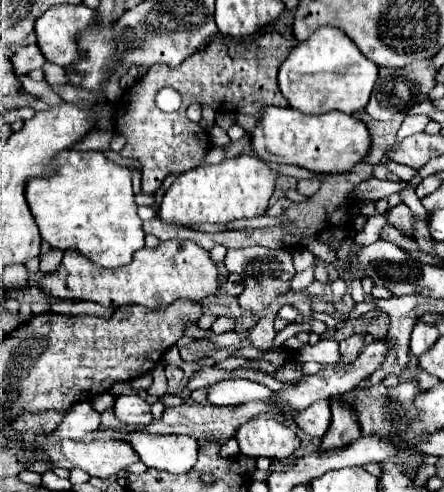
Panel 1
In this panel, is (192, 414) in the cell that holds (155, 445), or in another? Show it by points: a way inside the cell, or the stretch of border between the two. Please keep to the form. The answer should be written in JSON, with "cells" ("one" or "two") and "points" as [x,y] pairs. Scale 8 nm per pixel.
{"cells":"two","points":[[131,432],[142,432],[145,434],[161,436],[169,434],[187,435],[196,438],[198,441]]}

